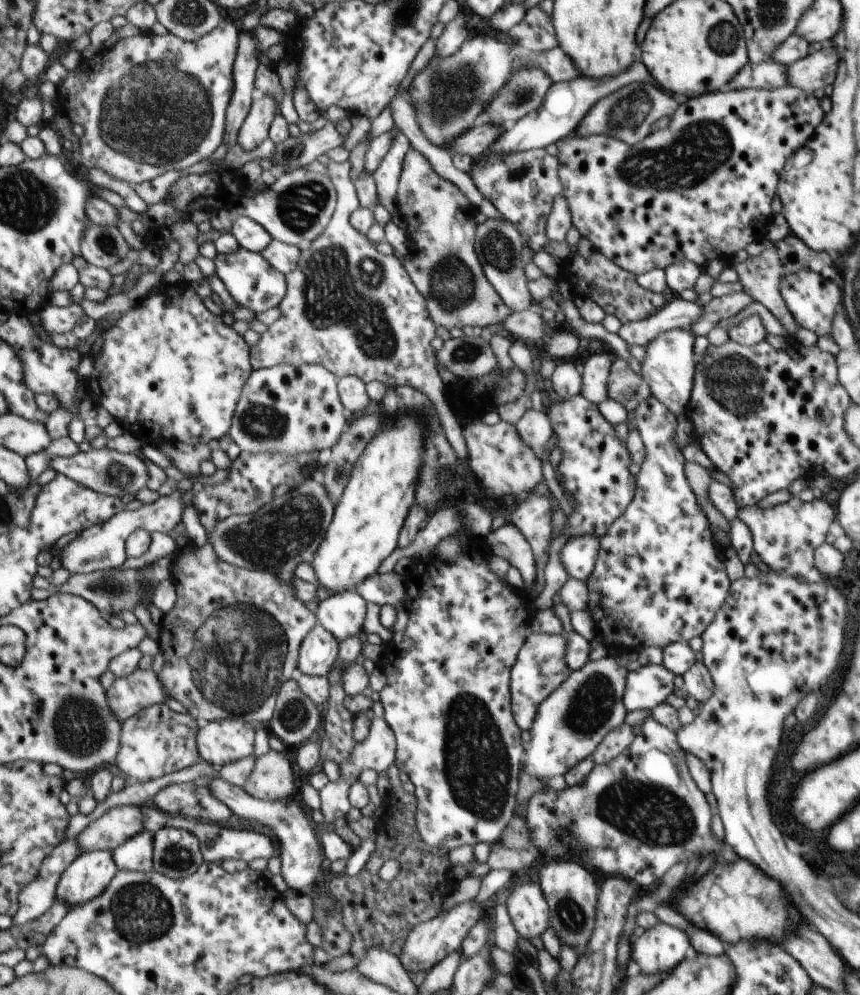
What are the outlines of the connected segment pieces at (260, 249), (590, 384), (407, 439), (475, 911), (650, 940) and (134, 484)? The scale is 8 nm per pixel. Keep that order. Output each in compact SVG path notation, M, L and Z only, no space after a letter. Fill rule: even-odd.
M241 217L234 222L233 232L240 245L256 253L264 253L275 240L270 231L251 217Z
M608 354L592 355L584 365L583 397L598 404L608 398L612 360Z
M400 414L394 419L385 418L383 427L372 442L366 446L364 452L356 462L352 480L342 496L335 512L335 519L329 528L324 544L321 544L315 561L311 564L316 572L320 585L340 593L354 591L368 576L372 576L380 562L388 558L396 550L398 534L406 525L404 520L416 504L416 480L420 476L420 468L424 462L424 424L416 414Z
M475 900L466 901L449 912L440 912L429 921L414 927L403 946L403 953L398 955L402 966L408 973L429 971L443 961L448 954L458 951L468 931L478 922L483 910Z
M662 922L636 938L631 951L643 975L666 975L698 954L684 931Z
M108 447L82 451L73 457L56 457L51 467L85 487L120 498L124 498L126 494L133 494L136 497L140 490L144 490L150 484L150 468L146 460L142 460L138 454L121 453Z

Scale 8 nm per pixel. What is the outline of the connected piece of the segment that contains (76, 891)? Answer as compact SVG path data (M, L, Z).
M112 851L84 853L63 874L57 888L57 900L66 901L71 907L83 907L102 897L119 873L119 866Z

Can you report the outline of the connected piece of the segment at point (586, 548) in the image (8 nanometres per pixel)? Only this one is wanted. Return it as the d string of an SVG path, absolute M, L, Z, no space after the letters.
M596 535L570 537L559 556L566 572L573 579L586 581L595 570L601 538Z

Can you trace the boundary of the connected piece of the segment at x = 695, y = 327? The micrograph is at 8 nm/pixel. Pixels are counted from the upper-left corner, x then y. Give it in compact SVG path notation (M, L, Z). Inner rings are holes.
M743 290L723 297L714 297L703 305L700 316L691 324L690 330L695 338L706 337L718 322L734 318L740 310L744 310L752 302L753 298Z

